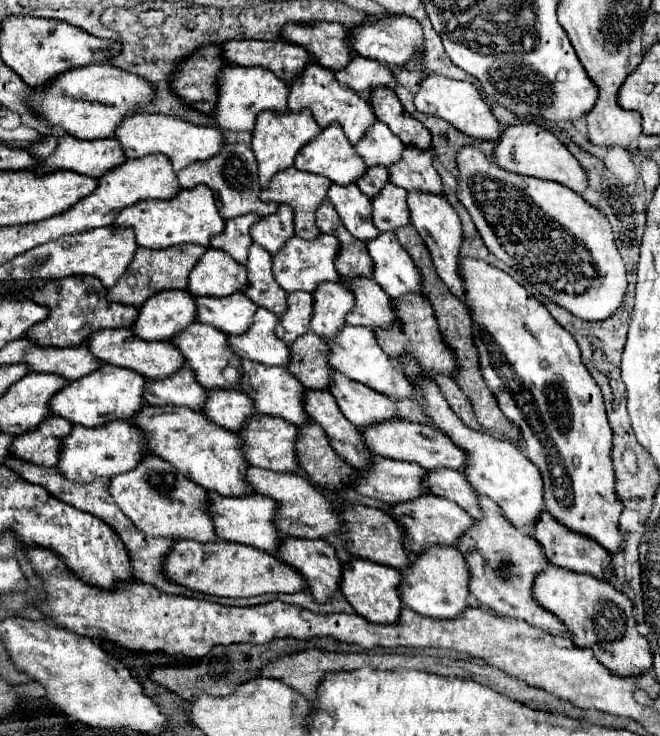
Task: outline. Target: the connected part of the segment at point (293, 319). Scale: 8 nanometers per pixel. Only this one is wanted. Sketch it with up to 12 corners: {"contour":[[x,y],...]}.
{"contour":[[288,293],[276,337],[294,343],[310,329],[312,295]]}

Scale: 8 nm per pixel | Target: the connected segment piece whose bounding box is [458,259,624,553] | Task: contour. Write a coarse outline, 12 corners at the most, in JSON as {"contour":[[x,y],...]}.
{"contour":[[460,259],[488,389],[544,509],[622,551],[612,429],[572,335]]}

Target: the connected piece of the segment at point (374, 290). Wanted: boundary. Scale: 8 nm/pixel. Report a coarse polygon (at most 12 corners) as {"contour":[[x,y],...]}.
{"contour":[[368,277],[346,285],[354,307],[346,323],[390,327],[390,297]]}

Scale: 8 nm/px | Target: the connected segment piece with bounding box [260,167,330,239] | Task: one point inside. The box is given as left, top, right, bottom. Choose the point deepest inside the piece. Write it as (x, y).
(303, 191)

